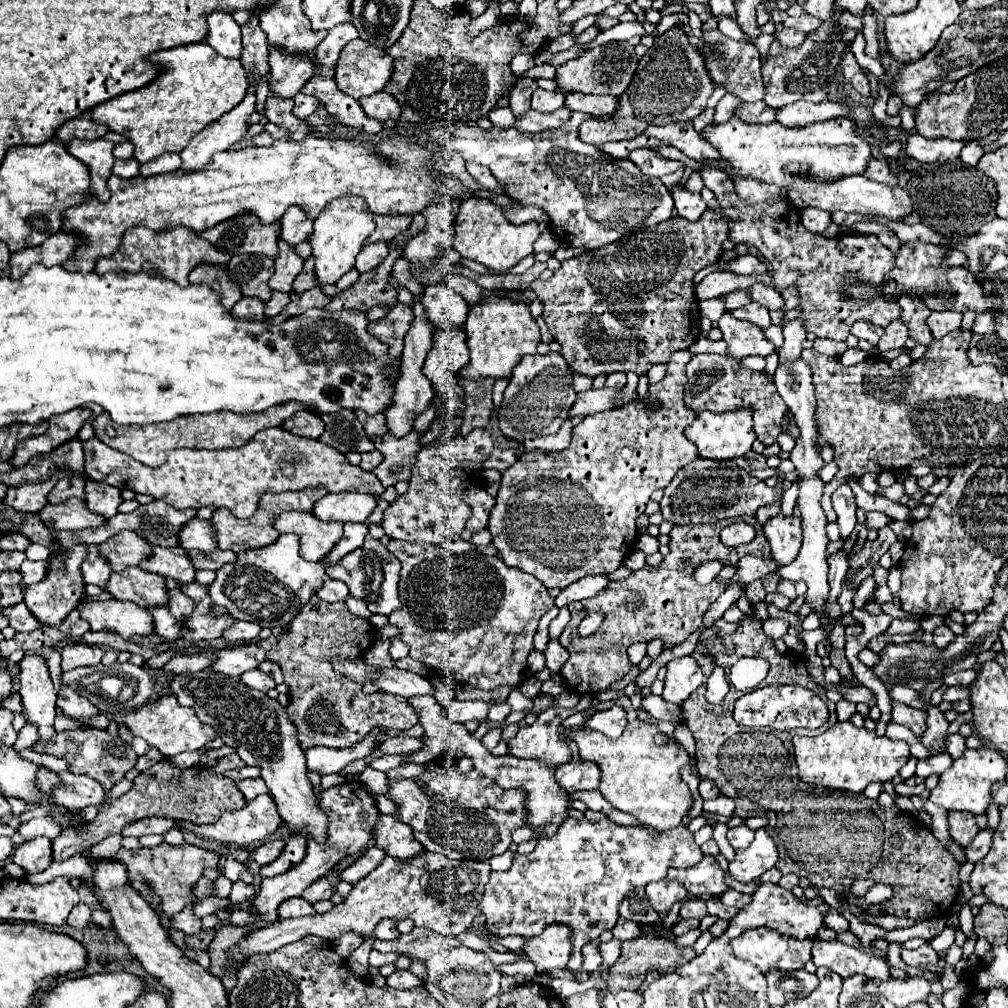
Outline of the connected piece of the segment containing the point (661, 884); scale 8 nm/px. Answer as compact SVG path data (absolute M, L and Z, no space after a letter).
M658 880L646 886L646 896L656 912L668 912L676 902L684 900L686 888L682 884L676 884L676 880Z

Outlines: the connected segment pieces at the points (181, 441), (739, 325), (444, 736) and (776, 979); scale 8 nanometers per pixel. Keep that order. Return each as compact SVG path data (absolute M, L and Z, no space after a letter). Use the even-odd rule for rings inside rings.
M280 404L280 408L270 408L268 412L238 416L232 412L206 414L206 416L180 416L180 420L170 420L168 424L146 424L146 426L120 426L114 424L108 412L102 412L92 420L94 434L106 446L132 456L134 460L146 466L160 466L166 460L166 454L174 448L198 448L198 450L224 450L224 448L240 448L254 438L256 432L282 426L282 422L300 410L300 404Z
M724 312L718 320L718 326L724 334L732 358L744 358L748 354L766 356L766 348L774 348L774 344L764 336L764 330L756 324L736 320L730 312Z
M416 696L410 700L410 704L414 704L416 712L420 712L420 724L424 726L426 732L426 744L408 758L408 762L430 762L434 760L440 752L448 750L448 748L456 748L450 740L454 738L454 724L448 722L442 714L442 706L436 702L434 696Z
M804 968L782 972L772 970L766 972L768 980L768 1004L770 1006L784 1006L788 1000L794 1000L796 996L808 996L818 984L818 978Z

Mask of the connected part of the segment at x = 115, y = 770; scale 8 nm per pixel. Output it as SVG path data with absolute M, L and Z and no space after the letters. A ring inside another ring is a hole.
M96 728L60 732L56 736L56 740L52 740L50 744L38 742L32 748L36 752L46 752L46 754L64 758L72 766L70 770L74 774L86 774L86 776L98 780L104 790L110 790L116 782L120 782L124 778L124 774L136 766L136 758L138 758L138 754L132 750L132 746L122 742L118 736L110 736L106 730L96 730Z

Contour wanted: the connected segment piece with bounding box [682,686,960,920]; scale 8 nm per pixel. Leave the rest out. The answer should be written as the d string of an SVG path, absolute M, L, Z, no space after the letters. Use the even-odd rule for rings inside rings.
M706 686L696 688L686 702L682 704L682 718L690 732L694 734L696 744L704 744L704 740L720 740L724 748L716 748L716 744L708 744L708 752L696 752L698 756L698 772L702 778L712 778L722 794L732 796L736 800L736 814L740 818L748 816L766 816L766 832L772 836L772 840L778 846L780 860L776 862L776 868L782 874L798 874L806 876L816 888L830 888L834 892L848 892L854 880L858 878L872 878L874 882L884 882L894 886L894 896L882 904L882 908L888 914L894 916L906 916L906 918L934 918L942 916L946 918L952 912L952 904L958 896L958 870L960 862L954 860L954 856L934 838L932 830L924 824L920 824L916 818L904 814L898 806L884 808L876 800L866 798L864 794L854 792L840 792L830 790L822 786L812 786L802 782L796 772L794 762L794 748L792 748L792 737L794 736L818 736L825 732L824 729L795 728L786 732L766 732L766 730L748 730L740 728L736 720L732 718L734 702L738 700L738 690L730 686L728 696L720 704L708 704L704 698ZM898 834L902 838L900 848L892 848L890 836Z

